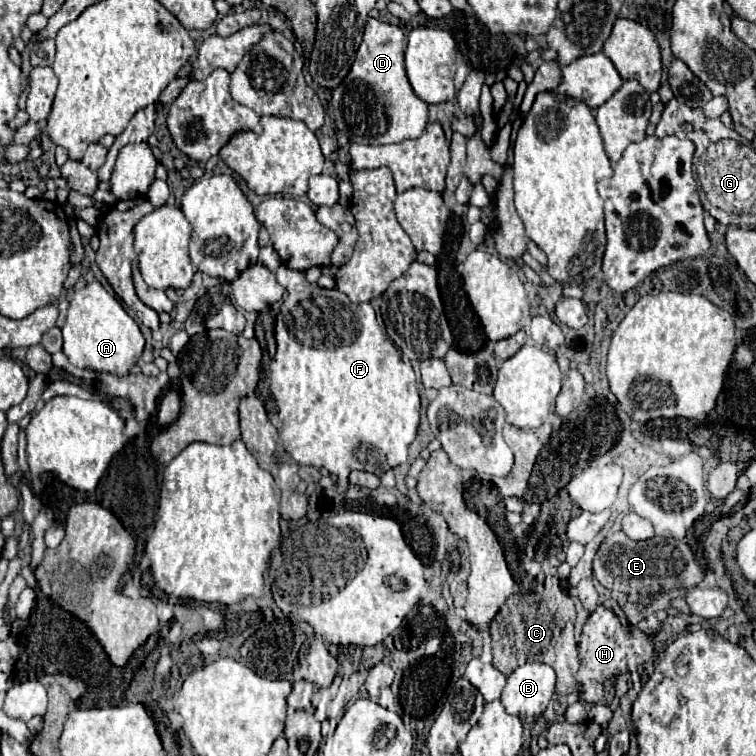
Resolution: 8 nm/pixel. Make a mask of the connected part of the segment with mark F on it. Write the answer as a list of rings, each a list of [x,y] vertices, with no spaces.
[[[280,265],[276,271],[276,277],[280,277],[280,285],[286,287],[288,297],[280,307],[280,313],[276,317],[276,343],[278,343],[278,351],[269,365],[269,387],[278,407],[278,417],[282,419],[282,445],[284,449],[292,455],[294,461],[298,461],[300,465],[312,465],[312,467],[324,467],[330,471],[330,475],[336,484],[339,493],[344,493],[349,485],[348,475],[354,469],[360,471],[368,471],[374,475],[382,475],[388,469],[394,469],[402,463],[408,461],[408,447],[410,443],[416,439],[418,433],[418,425],[420,425],[420,393],[416,389],[416,377],[410,365],[406,365],[398,353],[398,349],[394,347],[394,343],[390,341],[390,337],[380,329],[378,321],[376,321],[376,313],[372,309],[370,303],[352,303],[344,293],[340,293],[338,289],[322,289],[314,283],[308,283],[302,271],[294,271],[288,269],[286,265]]]

